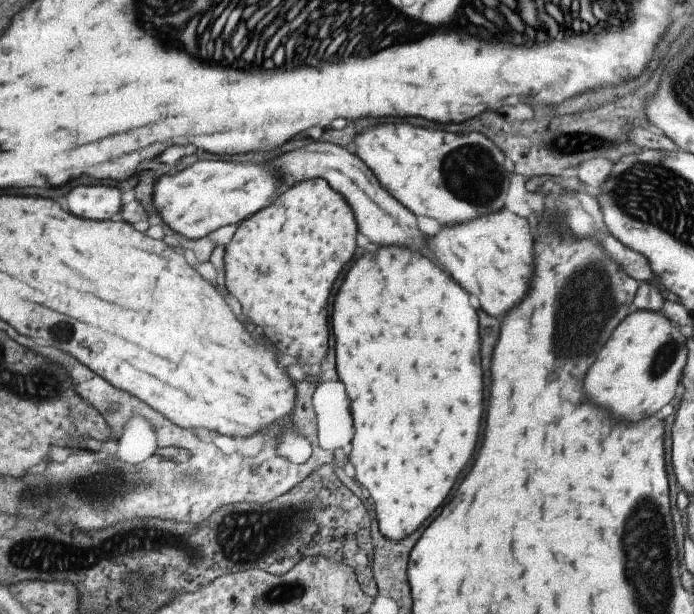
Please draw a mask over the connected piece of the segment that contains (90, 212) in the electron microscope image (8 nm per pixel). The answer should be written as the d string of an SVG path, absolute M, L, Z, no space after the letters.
M77 186L65 196L67 212L81 218L91 220L107 220L111 216L117 219L118 210L121 208L119 190L109 186Z

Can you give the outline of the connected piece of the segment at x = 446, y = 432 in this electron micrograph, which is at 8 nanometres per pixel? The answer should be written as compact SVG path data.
M379 246L373 256L371 252L359 256L347 270L331 302L331 330L335 338L335 350L333 350L335 370L349 396L351 418L353 418L353 428L355 428L353 438L346 450L348 461L353 465L353 476L363 488L369 490L369 496L375 506L379 532L391 540L405 538L413 530L417 530L417 526L425 520L427 514L433 514L443 504L453 484L457 482L459 474L465 470L477 444L477 434L479 434L479 424L481 424L481 414L483 414L483 380L481 380L483 374L481 374L481 364L479 364L477 314L471 310L467 302L467 292L463 292L463 288L455 284L447 274L443 274L431 260L399 246Z

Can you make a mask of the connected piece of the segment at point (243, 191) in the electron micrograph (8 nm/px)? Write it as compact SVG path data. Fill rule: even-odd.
M217 160L195 162L173 176L163 174L153 180L150 202L157 216L165 226L189 240L201 238L219 227L241 222L245 216L255 214L271 202L271 194L282 184L262 164L235 164Z

